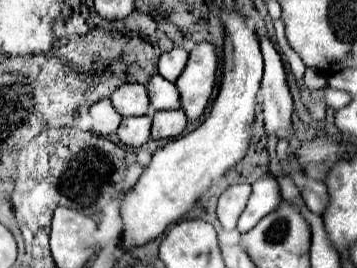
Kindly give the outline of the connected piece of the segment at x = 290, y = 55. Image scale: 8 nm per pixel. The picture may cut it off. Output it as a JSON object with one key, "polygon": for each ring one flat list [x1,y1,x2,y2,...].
{"polygon":[[281,19,275,21,275,35,277,35,277,43,279,43,281,51,283,51,285,57,287,57,287,63,289,63,295,79,301,79,301,77,303,77,303,71,305,71,305,63,303,63,303,59,297,55,297,51,293,51,293,49,289,47,289,43,287,43,287,39,285,39,285,31,283,31,283,21,281,21]]}

